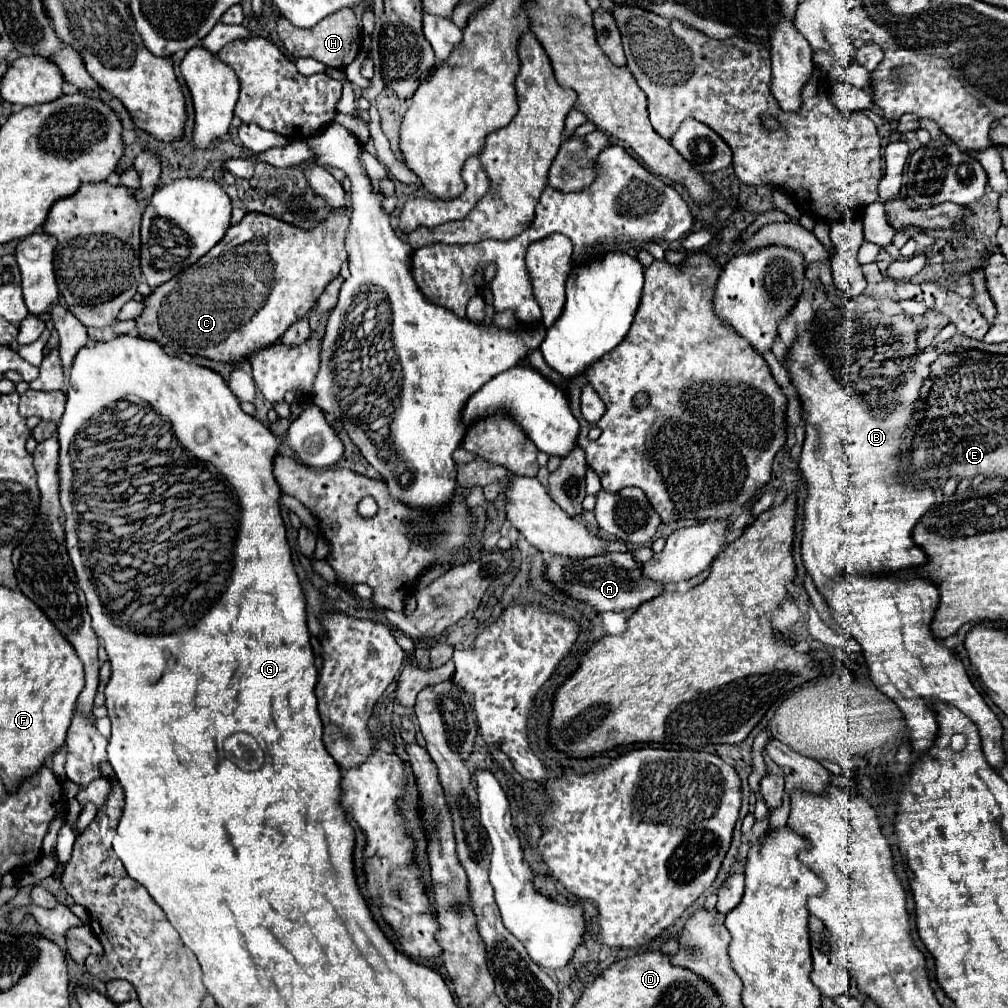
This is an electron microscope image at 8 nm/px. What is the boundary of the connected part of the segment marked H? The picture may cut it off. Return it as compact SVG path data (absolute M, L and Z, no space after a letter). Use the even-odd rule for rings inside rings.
M350 8L338 10L336 14L322 18L314 28L296 28L284 16L278 16L276 18L276 30L278 30L278 36L284 44L284 48L288 50L288 54L292 54L294 58L312 56L314 60L318 60L318 62L322 62L324 66L330 66L330 68L344 70L356 58L356 54L360 52L360 42L362 42L360 36L362 34L360 34L358 18L356 18L354 10L350 10Z

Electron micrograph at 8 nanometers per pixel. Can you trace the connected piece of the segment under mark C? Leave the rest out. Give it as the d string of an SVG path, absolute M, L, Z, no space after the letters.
M248 212L242 222L230 226L224 240L220 240L196 264L182 270L166 284L154 288L154 292L144 298L144 312L136 318L140 336L146 334L162 346L172 340L182 346L182 352L188 350L192 356L204 356L230 364L240 362L246 354L250 354L250 350L260 350L280 340L290 322L294 322L294 318L302 318L302 314L316 304L326 284L338 276L340 266L346 262L346 228L348 216L340 212L330 212L326 220L318 222L310 230L286 224L268 214Z

